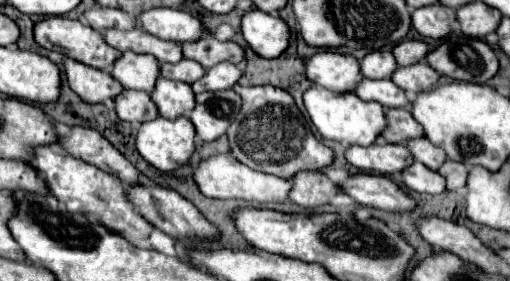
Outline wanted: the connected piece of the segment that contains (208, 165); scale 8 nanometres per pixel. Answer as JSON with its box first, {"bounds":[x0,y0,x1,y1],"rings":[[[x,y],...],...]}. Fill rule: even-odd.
{"bounds":[194,154,292,204],"rings":[[[218,154],[202,162],[196,172],[194,180],[200,188],[200,192],[208,198],[222,198],[222,200],[244,200],[244,202],[254,202],[254,204],[268,204],[268,202],[286,202],[288,194],[292,190],[292,182],[270,176],[264,172],[256,172],[248,168],[246,164],[240,164],[232,154]]]}

